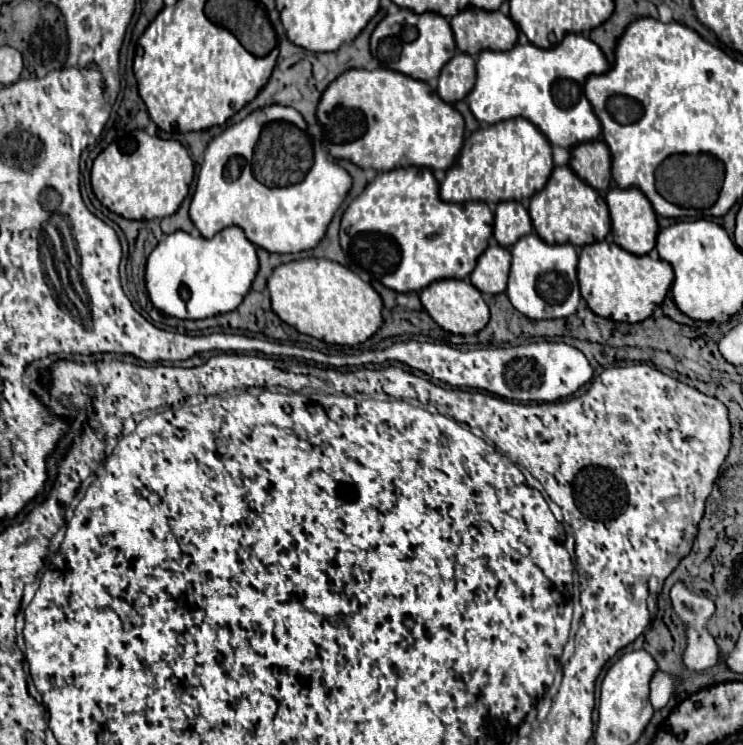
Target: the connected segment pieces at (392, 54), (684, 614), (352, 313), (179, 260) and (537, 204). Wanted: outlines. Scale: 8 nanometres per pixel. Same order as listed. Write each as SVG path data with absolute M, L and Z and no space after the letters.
M399 10L385 16L371 34L371 52L383 68L407 74L415 80L437 78L443 64L455 54L455 38L449 22L437 12L415 14L411 10Z
M683 584L671 588L671 600L677 616L685 624L687 646L683 664L689 670L707 670L719 660L719 648L713 636L707 632L707 622L715 612L713 600L689 592Z
M305 258L305 260L293 260L287 264L281 264L273 270L273 274L267 280L267 288L271 294L271 306L273 312L289 326L297 328L303 334L309 334L317 340L325 340L329 344L361 344L367 338L371 338L379 326L381 326L381 310L383 302L379 294L373 290L371 284L363 282L355 272L345 268L343 264L337 264L333 260L325 258Z
M229 226L229 228L221 230L219 234L215 234L211 240L207 240L203 236L193 238L191 234L187 234L183 230L175 230L171 234L167 234L149 254L147 266L145 266L145 286L147 286L151 304L159 312L173 316L173 318L181 318L181 320L203 320L209 316L217 316L217 314L235 310L247 296L247 292L257 276L257 270L259 270L257 248L255 248L255 244L251 244L247 240L245 232L239 226Z
M555 166L543 190L539 190L529 204L529 214L537 234L549 244L587 246L601 242L611 230L607 202L591 186L587 186L569 166Z

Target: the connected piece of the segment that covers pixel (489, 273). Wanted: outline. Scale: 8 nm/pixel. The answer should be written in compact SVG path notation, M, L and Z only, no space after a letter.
M499 244L489 246L479 256L475 270L471 272L471 284L483 294L499 294L507 288L507 276L511 266L511 252Z

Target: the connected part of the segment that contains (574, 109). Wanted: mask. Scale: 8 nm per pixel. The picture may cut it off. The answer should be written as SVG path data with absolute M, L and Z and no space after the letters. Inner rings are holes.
M567 34L555 48L537 48L535 44L517 44L507 52L485 50L477 58L477 82L467 104L473 104L473 116L479 122L497 124L501 120L523 116L531 120L551 144L573 148L581 142L597 140L601 122L595 116L583 88L591 74L603 74L609 62L601 48L581 34Z

